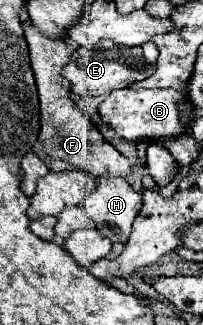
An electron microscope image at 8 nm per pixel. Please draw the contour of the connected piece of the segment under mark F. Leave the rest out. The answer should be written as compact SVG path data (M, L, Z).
M29 21L23 23L23 31L29 43L31 53L31 69L37 79L39 89L39 103L41 103L41 131L37 137L37 143L33 145L33 153L45 161L49 171L67 171L67 169L83 169L85 173L93 177L129 177L131 175L131 163L125 155L121 155L103 135L101 131L91 123L89 117L85 117L77 103L69 99L71 85L61 75L63 67L71 61L73 49L67 45L67 41L53 41L35 29Z

